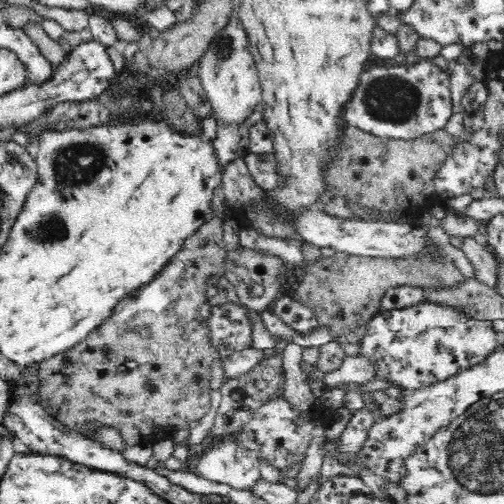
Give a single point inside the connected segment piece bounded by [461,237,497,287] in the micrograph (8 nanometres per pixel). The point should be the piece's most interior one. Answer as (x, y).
(482, 258)

